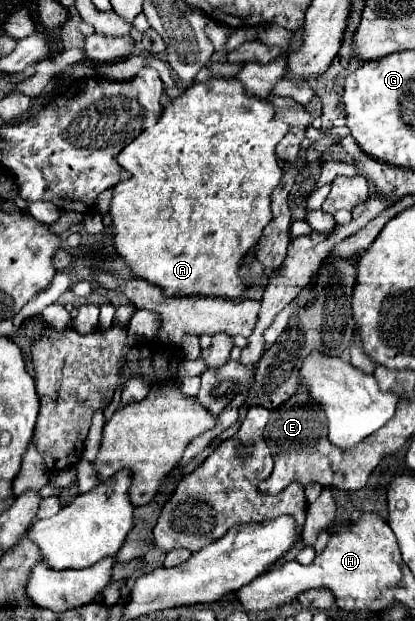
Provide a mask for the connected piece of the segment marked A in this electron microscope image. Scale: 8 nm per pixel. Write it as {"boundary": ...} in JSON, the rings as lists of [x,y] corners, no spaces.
{"boundary":[[[214,77],[212,81],[206,83],[194,83],[188,87],[180,97],[172,99],[164,111],[158,123],[146,131],[142,131],[126,149],[116,157],[118,163],[132,175],[128,181],[120,181],[112,187],[112,201],[110,201],[110,215],[112,215],[112,247],[118,257],[124,259],[124,263],[132,269],[132,273],[140,279],[146,279],[152,285],[158,285],[162,295],[166,297],[228,297],[236,299],[242,297],[244,293],[250,291],[250,285],[242,279],[240,271],[244,265],[244,257],[248,251],[258,243],[264,227],[272,219],[272,209],[270,209],[270,195],[272,191],[280,185],[282,179],[282,169],[278,167],[274,147],[284,139],[288,133],[288,125],[274,121],[274,109],[266,99],[258,97],[248,97],[234,79],[222,79]]]}

